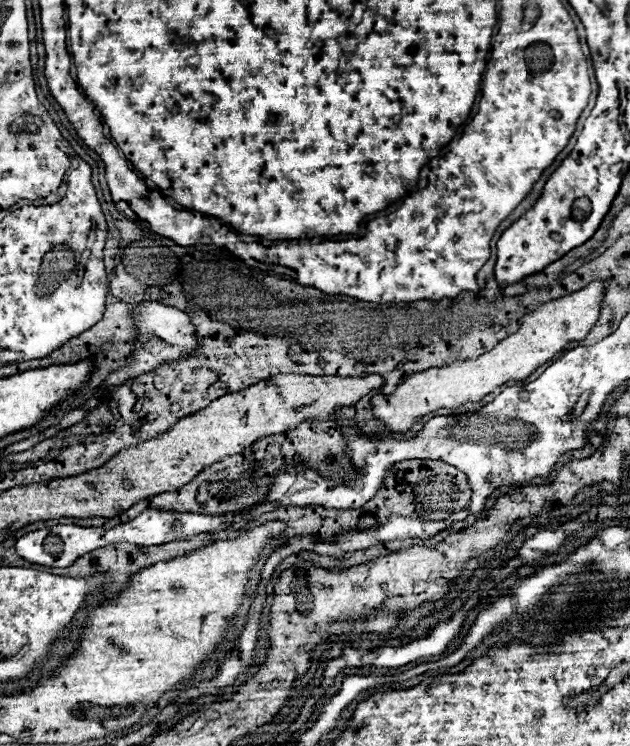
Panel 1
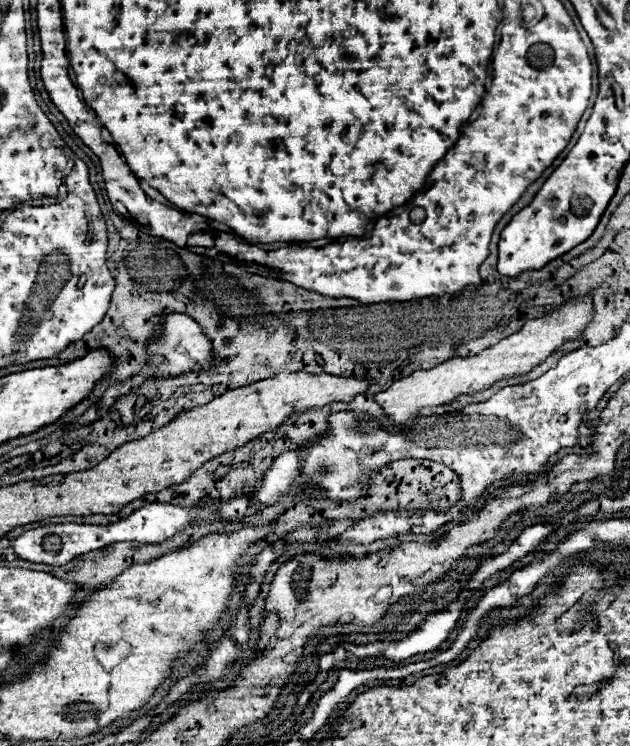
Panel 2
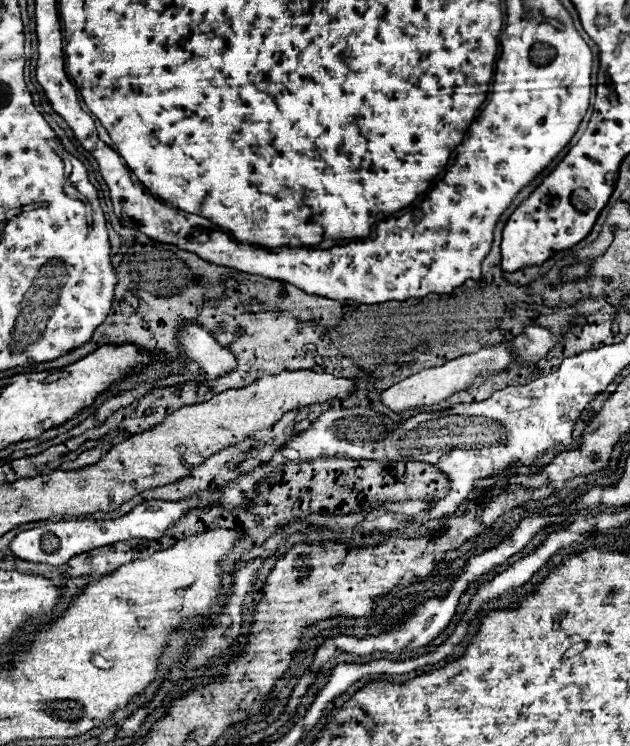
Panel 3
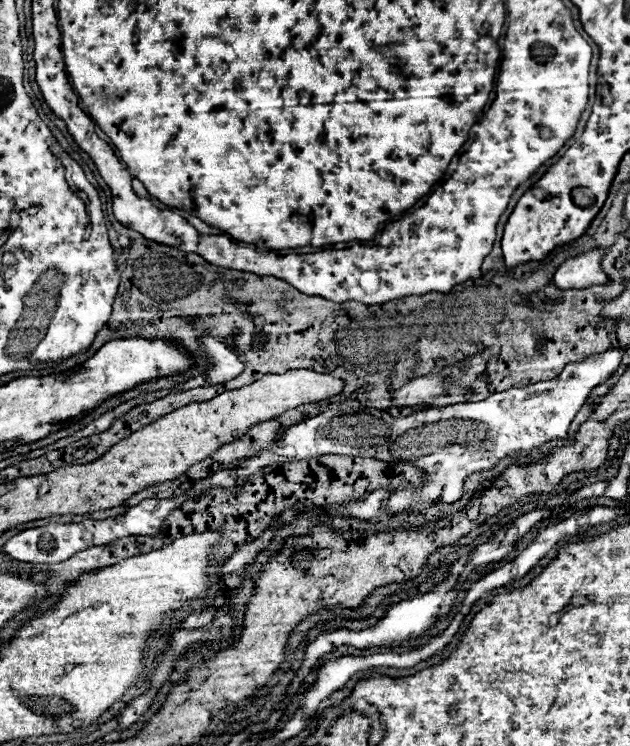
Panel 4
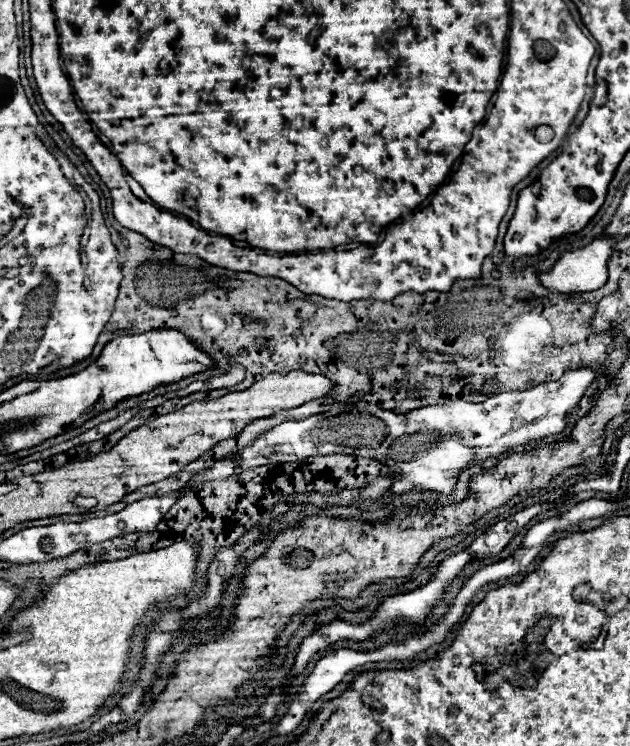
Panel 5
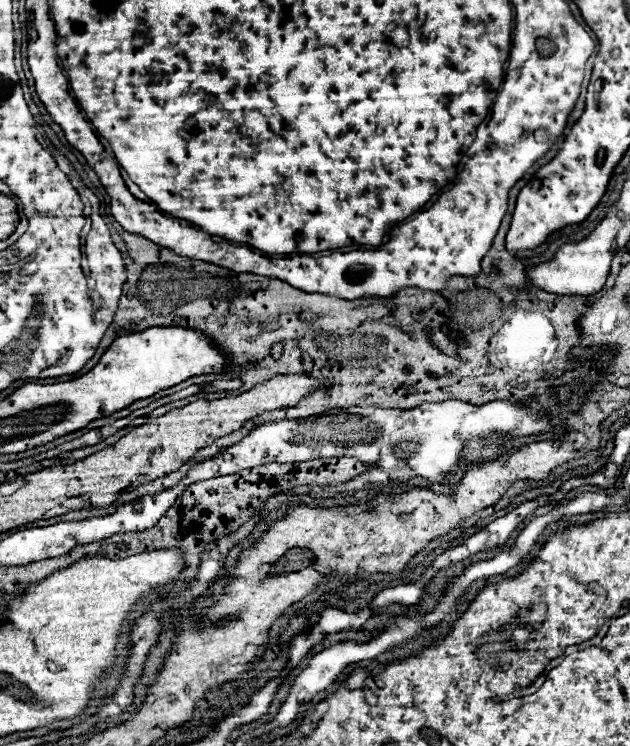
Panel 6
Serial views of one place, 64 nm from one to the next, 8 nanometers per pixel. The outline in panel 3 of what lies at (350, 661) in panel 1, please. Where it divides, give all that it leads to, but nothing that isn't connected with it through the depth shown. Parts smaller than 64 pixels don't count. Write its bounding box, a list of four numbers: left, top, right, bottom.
[300,551,485,702]

